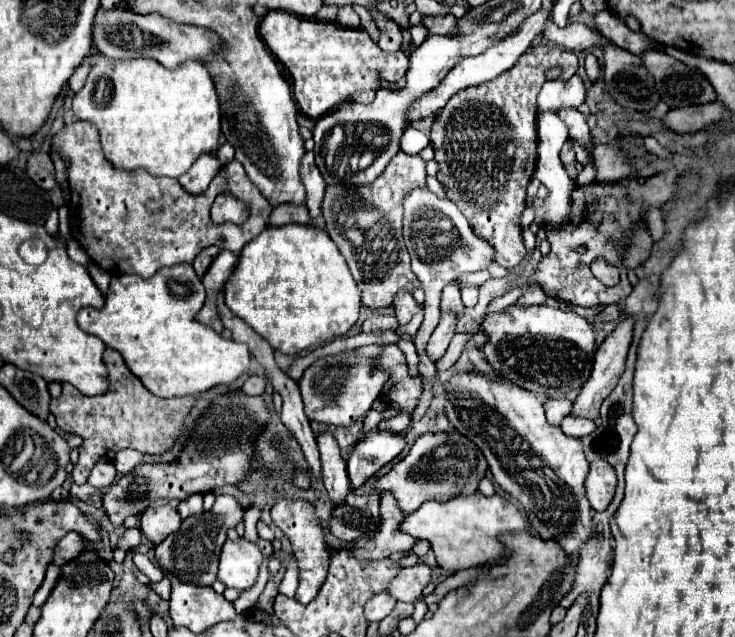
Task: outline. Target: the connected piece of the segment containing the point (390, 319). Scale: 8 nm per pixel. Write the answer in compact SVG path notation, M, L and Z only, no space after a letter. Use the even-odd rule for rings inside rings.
M373 313L369 315L363 325L361 325L361 331L363 333L373 333L373 331L393 331L397 329L399 323L395 319L395 315L379 315L379 313Z

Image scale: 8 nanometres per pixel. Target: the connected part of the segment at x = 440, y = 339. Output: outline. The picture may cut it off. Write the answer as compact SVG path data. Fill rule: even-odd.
M443 311L441 313L441 319L439 319L439 325L435 327L431 339L429 339L429 345L427 345L427 355L437 361L445 355L447 351L447 345L451 341L451 337L455 335L455 327L457 327L457 317L453 311Z

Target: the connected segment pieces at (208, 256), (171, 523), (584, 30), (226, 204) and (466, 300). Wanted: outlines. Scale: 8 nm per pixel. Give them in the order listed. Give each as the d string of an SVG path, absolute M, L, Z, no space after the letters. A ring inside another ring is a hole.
M211 245L211 247L203 249L203 251L195 257L195 261L193 261L193 269L195 269L195 273L197 273L199 277L205 275L205 271L209 269L209 265L211 265L211 261L217 257L217 253L219 253L219 247Z
M147 507L141 513L141 531L153 543L161 543L167 535L179 531L181 517L173 507Z
M547 19L541 31L541 37L557 47L565 47L569 51L585 51L593 45L607 45L609 41L601 37L597 31L583 23L569 23L567 27L555 25L553 19Z
M221 193L211 207L211 219L215 219L217 223L227 223L229 221L229 223L241 225L243 214L249 214L249 206L230 193Z
M463 287L463 289L461 289L463 305L465 305L465 307L475 307L477 295L479 295L479 287Z

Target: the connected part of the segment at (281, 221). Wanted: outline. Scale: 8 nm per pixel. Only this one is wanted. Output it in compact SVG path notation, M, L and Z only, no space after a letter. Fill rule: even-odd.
M279 205L271 211L269 217L269 227L283 227L289 223L299 223L307 225L311 221L307 209L295 209L295 205Z

